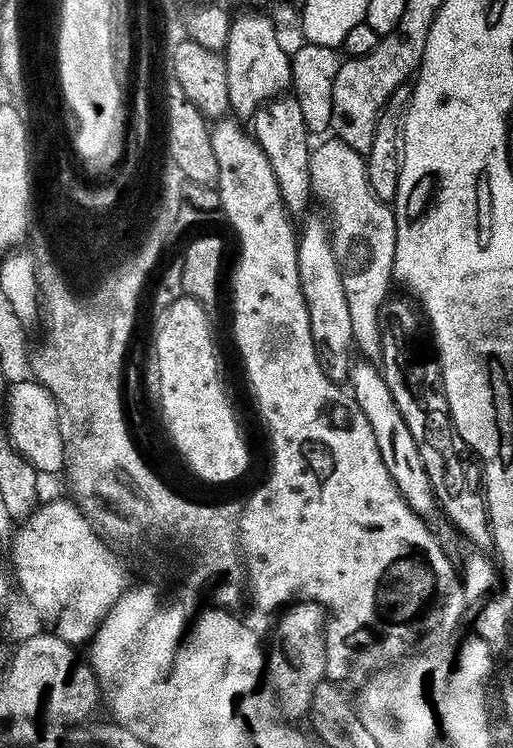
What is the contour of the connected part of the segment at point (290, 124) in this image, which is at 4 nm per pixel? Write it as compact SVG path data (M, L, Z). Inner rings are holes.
M281 94L258 106L258 110L250 117L250 128L258 146L262 146L262 154L266 154L266 162L270 162L270 170L274 170L274 178L278 178L278 194L282 194L288 215L303 217L309 211L308 202L314 198L310 182L310 158L314 148L308 145L310 133L295 96Z

